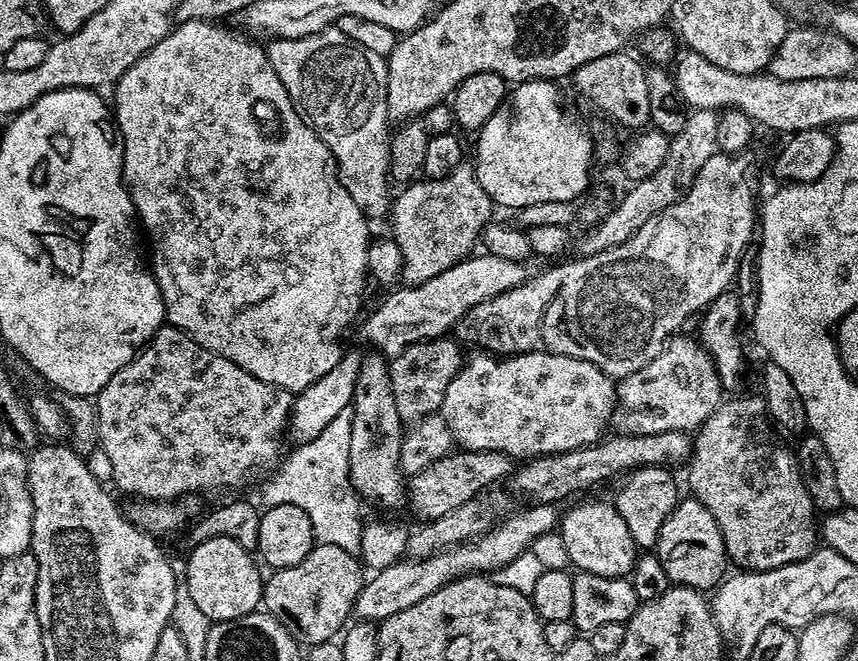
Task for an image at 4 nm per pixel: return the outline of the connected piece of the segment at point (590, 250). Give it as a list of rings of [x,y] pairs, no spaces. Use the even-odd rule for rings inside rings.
[[[698,108],[685,115],[685,125],[682,130],[670,136],[669,149],[662,166],[654,171],[648,178],[643,178],[631,185],[624,197],[615,201],[614,207],[605,214],[600,221],[587,229],[585,236],[580,240],[580,256],[593,256],[607,248],[618,246],[626,242],[626,238],[633,236],[650,218],[662,214],[674,202],[678,202],[690,190],[694,178],[698,178],[698,170],[710,162],[718,149],[716,146],[716,131],[718,130],[719,115],[711,108]]]

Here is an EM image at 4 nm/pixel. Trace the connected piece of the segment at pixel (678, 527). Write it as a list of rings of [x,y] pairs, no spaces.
[[[694,498],[681,499],[676,508],[662,522],[662,530],[656,539],[654,555],[666,569],[669,581],[681,588],[697,588],[707,593],[715,589],[725,579],[724,567],[729,567],[728,551],[724,549],[724,539],[714,522],[714,514]]]

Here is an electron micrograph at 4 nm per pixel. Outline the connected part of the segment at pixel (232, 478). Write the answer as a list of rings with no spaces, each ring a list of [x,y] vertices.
[[[161,326],[94,398],[95,439],[112,467],[113,482],[122,491],[141,500],[172,502],[191,492],[236,488],[247,482],[248,475],[263,477],[271,473],[285,451],[284,436],[286,440],[293,399],[293,393],[286,389],[262,382],[234,362],[206,350],[181,328]]]

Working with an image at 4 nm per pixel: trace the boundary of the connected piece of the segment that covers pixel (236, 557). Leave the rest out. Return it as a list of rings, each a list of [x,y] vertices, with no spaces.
[[[219,536],[202,542],[186,556],[190,595],[211,622],[233,620],[257,611],[264,594],[264,580],[256,569],[253,553],[246,551],[234,538]]]

